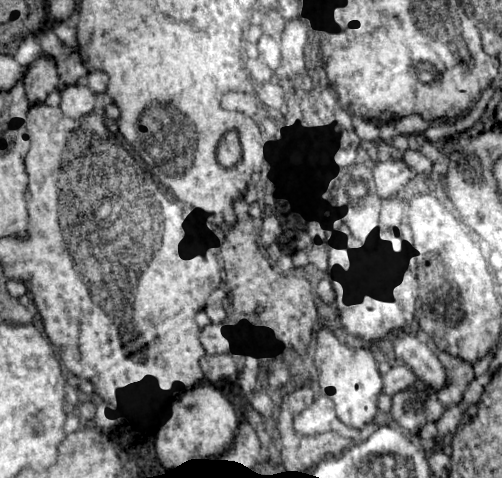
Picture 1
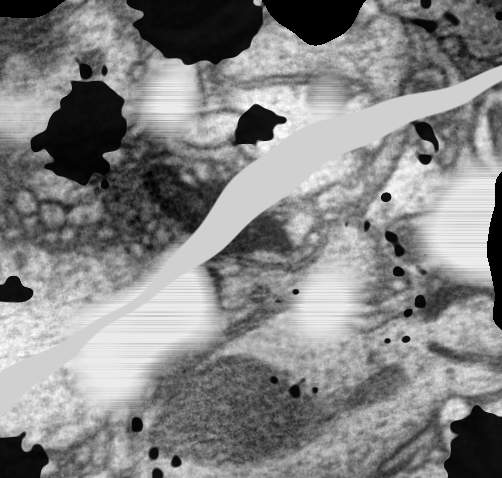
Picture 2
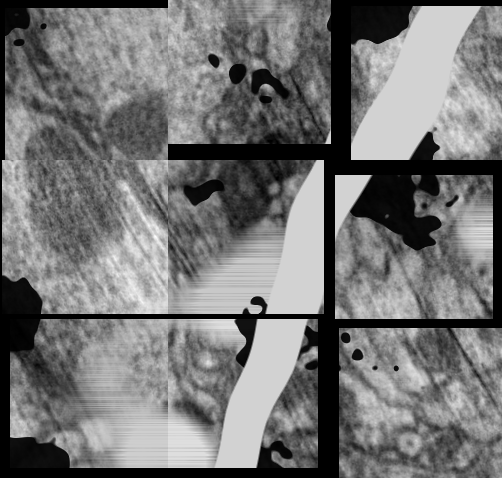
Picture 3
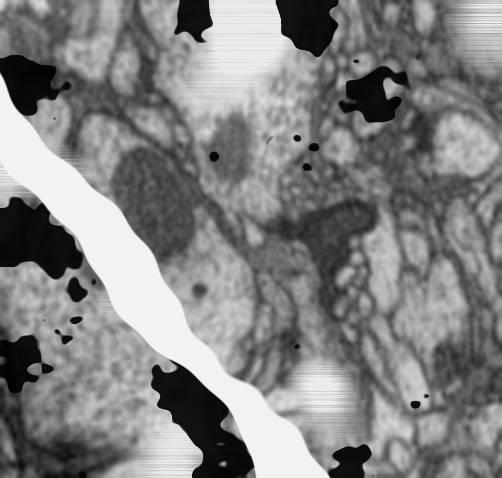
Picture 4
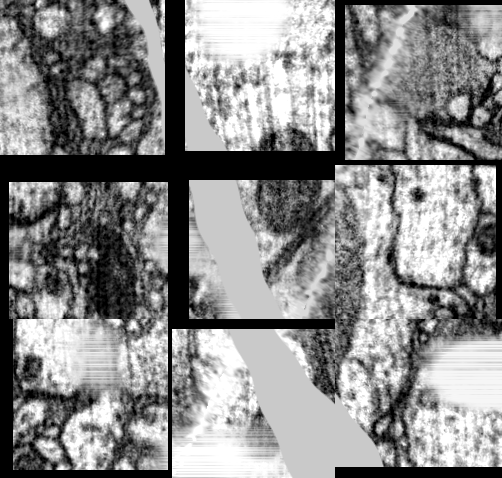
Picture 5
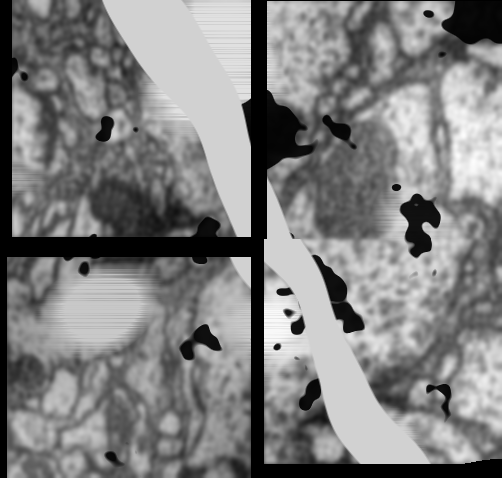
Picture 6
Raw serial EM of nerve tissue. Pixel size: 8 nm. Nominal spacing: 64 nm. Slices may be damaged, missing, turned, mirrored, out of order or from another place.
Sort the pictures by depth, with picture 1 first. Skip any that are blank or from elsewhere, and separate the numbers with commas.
1, 5, 2, 3, 6, 4

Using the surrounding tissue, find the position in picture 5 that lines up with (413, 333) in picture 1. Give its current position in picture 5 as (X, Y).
(23, 402)

